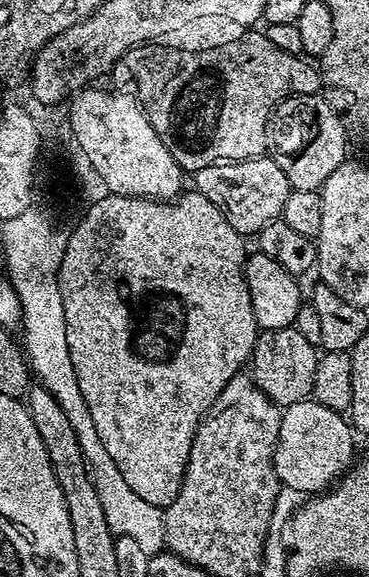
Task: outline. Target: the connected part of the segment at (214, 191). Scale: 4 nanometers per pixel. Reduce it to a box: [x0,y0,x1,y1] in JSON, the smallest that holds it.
[193,155,290,235]

